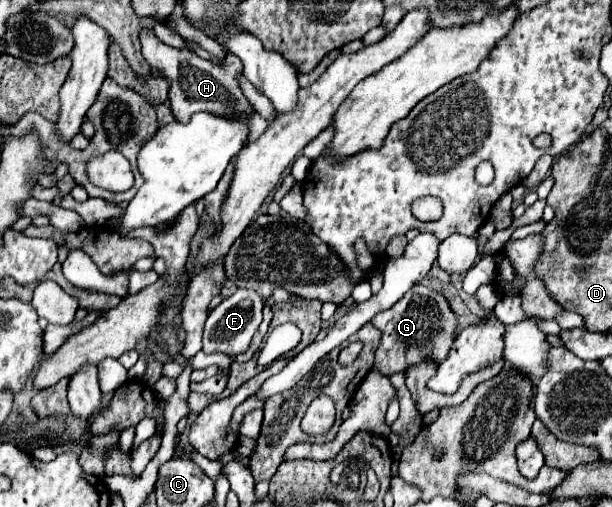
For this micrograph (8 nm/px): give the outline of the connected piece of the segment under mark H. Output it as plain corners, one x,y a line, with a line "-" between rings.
142,30
140,42
146,62
158,68
170,80
170,110
178,122
188,122
194,112
202,110
220,116
236,116
250,106
238,86
238,72
242,72
242,64
236,60
236,56
226,56
224,68
220,68
208,60
198,58
190,50
176,50
162,44
152,30

